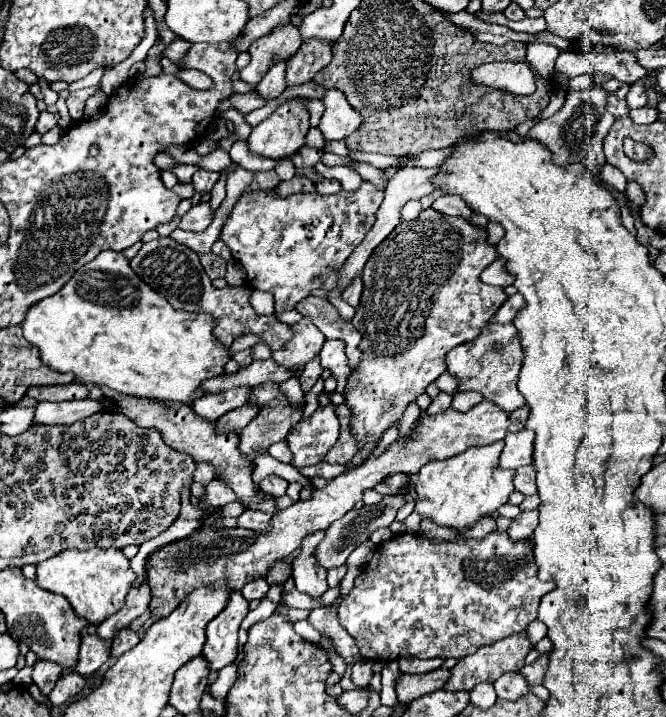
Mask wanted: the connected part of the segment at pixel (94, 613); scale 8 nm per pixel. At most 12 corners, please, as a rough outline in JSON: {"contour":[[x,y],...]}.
{"contour":[[66,549],[36,583],[78,617],[116,613],[136,573],[120,549]]}

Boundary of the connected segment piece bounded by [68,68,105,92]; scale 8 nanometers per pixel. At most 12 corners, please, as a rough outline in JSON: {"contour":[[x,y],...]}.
{"contour":[[104,68],[95,69],[85,78],[70,83],[68,91],[99,85]]}

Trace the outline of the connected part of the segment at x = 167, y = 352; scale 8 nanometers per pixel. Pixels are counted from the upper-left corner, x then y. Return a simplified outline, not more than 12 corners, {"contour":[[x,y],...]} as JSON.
{"contour":[[102,251],[30,307],[56,371],[194,403],[230,349]]}

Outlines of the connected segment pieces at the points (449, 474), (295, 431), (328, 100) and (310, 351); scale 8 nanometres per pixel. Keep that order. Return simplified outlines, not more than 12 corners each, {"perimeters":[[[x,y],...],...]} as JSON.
{"perimeters":[[[504,441],[426,463],[416,511],[464,529],[514,491]],[[334,405],[286,435],[296,469],[316,465],[338,439]],[[326,91],[320,131],[344,141],[362,123],[340,91]],[[308,317],[274,351],[282,367],[304,367],[326,339]]]}

